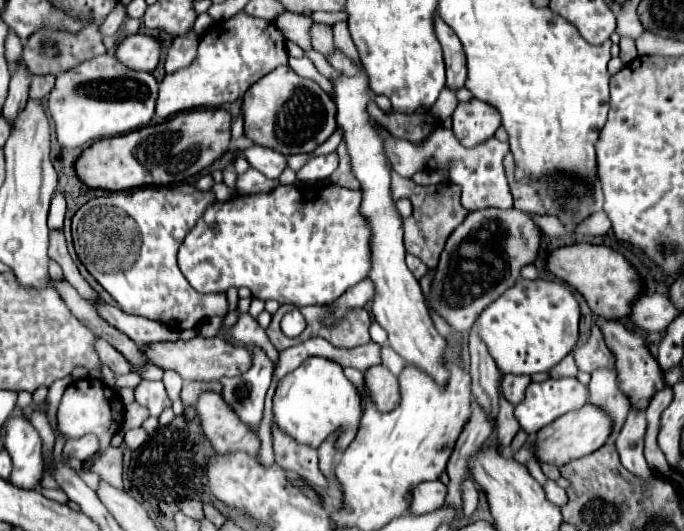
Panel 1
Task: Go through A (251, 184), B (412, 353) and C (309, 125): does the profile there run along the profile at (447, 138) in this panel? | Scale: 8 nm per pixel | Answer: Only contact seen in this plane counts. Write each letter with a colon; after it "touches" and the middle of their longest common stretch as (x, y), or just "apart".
A: apart
B: touches (384, 147)
C: apart

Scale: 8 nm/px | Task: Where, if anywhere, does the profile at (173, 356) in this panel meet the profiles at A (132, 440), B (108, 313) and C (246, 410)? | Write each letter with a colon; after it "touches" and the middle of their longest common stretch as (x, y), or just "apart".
A: apart
B: touches (160, 341)
C: touches (246, 370)

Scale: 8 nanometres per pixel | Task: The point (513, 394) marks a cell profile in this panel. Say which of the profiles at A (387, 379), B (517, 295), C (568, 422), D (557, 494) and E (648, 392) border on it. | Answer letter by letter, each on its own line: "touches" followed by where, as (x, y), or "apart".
A: apart
B: touches (516, 374)
C: apart
D: apart
E: apart

